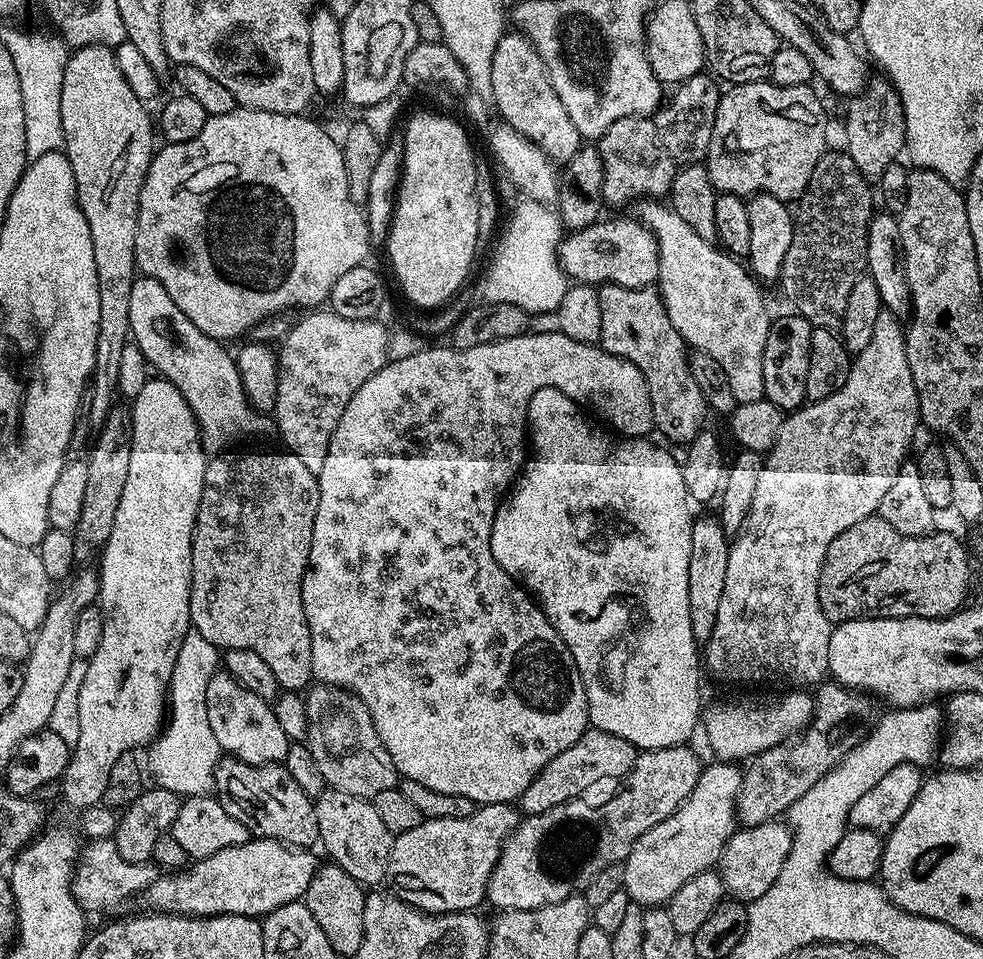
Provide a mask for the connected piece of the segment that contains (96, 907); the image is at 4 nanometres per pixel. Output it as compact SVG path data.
M115 839L94 840L83 849L82 859L72 873L72 893L85 913L112 912L127 900L134 899L139 892L140 895L147 893L157 875L157 869L151 863L126 862L126 858L118 854Z

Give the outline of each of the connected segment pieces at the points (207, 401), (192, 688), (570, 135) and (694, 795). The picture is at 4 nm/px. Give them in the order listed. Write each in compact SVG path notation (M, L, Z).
M140 274L137 275L134 286L130 286L130 336L134 343L139 346L144 355L145 361L153 369L156 368L161 377L169 380L177 390L186 398L190 410L194 414L196 424L200 428L200 445L203 446L205 453L220 454L235 442L239 436L248 436L262 420L261 413L249 404L242 378L238 374L235 355L227 352L225 345L221 341L210 338L174 306L174 298L166 294L166 289L162 287L162 282L154 278Z
M195 630L188 631L188 633L186 634L186 638L182 642L182 646L178 650L178 658L176 659L176 665L174 666L174 670L172 671L172 682L168 689L168 704L170 705L170 715L167 717L166 723L163 725L160 735L157 736L155 740L151 741L150 747L147 749L147 752L149 751L148 752L149 765L147 764L147 767L150 769L150 772L151 772L150 767L152 767L152 772L154 775L156 775L155 783L159 785L159 787L165 788L166 790L170 790L171 792L178 793L181 796L181 798L187 798L189 796L207 796L209 795L209 793L213 791L213 789L215 789L216 786L216 767L220 764L220 761L222 759L222 753L220 747L218 746L218 738L214 738L214 730L210 730L210 717L206 715L206 686L210 686L210 678L214 678L214 674L221 667L221 664L222 664L222 656L221 653L218 651L218 649L216 649L210 642L206 642L206 638L202 638L202 634L198 634L197 632L195 632Z
M515 30L505 31L494 50L490 82L491 103L496 104L500 111L499 119L503 123L522 134L522 138L536 144L553 162L567 162L574 158L574 154L578 154L582 147L578 126L570 122L566 106L562 106L558 94L554 94L554 86L550 86L550 78L546 74L542 58L538 58L538 50L534 50L527 36L522 36Z
M732 762L705 763L700 777L690 790L686 802L658 826L646 830L623 862L623 892L629 901L641 906L664 906L670 897L678 894L694 874L715 869L726 842L738 827L736 799L740 790L741 769Z

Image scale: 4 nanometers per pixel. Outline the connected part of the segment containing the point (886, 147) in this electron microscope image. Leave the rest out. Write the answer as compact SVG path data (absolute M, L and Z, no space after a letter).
M886 78L869 79L859 96L847 101L848 113L844 116L843 147L854 158L854 166L869 182L879 182L886 174L886 166L897 163L896 156L905 151L904 111L900 105L900 96Z

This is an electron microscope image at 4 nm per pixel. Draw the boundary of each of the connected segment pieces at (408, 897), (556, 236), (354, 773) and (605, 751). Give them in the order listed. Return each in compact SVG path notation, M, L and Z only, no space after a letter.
M482 804L466 818L423 820L392 841L387 887L402 902L433 916L471 912L485 903L488 883L504 844L522 819L512 804Z
M527 198L521 201L513 210L504 233L502 228L491 249L492 261L489 262L488 273L484 276L483 299L489 304L510 302L510 306L522 306L522 310L535 314L530 320L531 331L550 334L560 331L555 311L570 283L560 269L558 255L562 225L559 215L545 201Z
M313 683L306 692L306 716L308 718L308 749L322 770L322 778L328 788L346 790L371 798L382 790L397 787L398 773L386 746L378 738L378 730L363 702L344 688L333 684Z
M589 727L587 732L574 742L558 758L554 758L541 772L526 786L524 793L520 795L518 808L524 816L542 814L559 804L565 804L568 800L575 800L585 795L587 788L600 784L603 780L612 780L615 776L627 777L632 767L636 765L638 749L626 738L618 738L618 734L606 734L602 730Z

